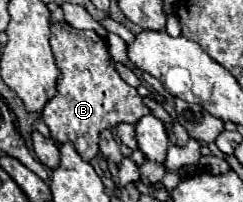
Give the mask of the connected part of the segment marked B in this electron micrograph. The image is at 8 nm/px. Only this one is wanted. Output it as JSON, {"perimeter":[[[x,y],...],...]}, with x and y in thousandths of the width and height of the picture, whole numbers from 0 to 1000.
{"perimeter":[[[267,104],[218,114],[210,153],[210,243],[251,351],[251,431],[226,431],[235,470],[189,510],[173,594],[235,708],[292,698],[317,757],[374,797],[407,757],[407,658],[432,629],[457,639],[490,609],[556,619],[613,540],[580,510],[572,460],[449,332],[440,213],[391,153],[325,153]]]}

